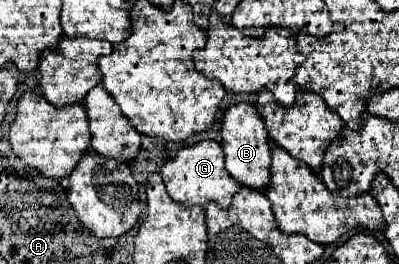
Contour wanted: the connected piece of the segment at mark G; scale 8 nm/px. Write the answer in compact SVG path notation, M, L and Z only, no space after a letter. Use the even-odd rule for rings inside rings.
M201 141L191 147L183 147L177 151L175 159L169 159L161 167L161 177L167 187L167 193L173 201L181 205L207 205L215 201L219 207L229 209L233 195L241 189L239 183L225 171L225 153L219 143L215 141Z

